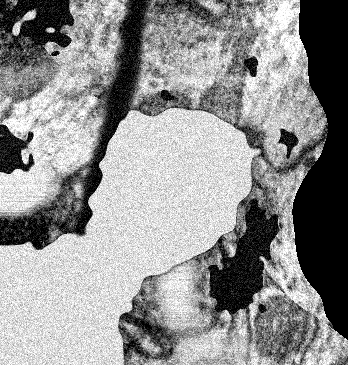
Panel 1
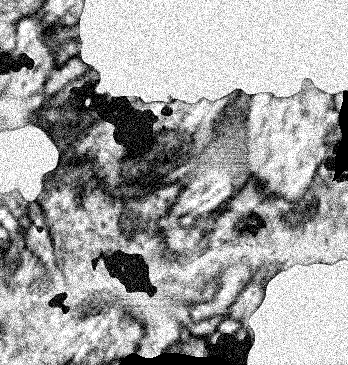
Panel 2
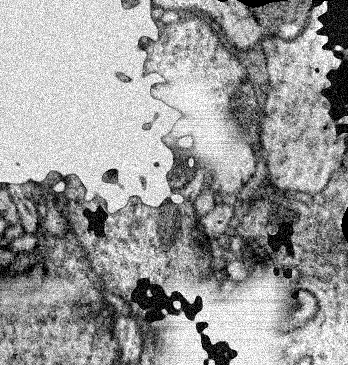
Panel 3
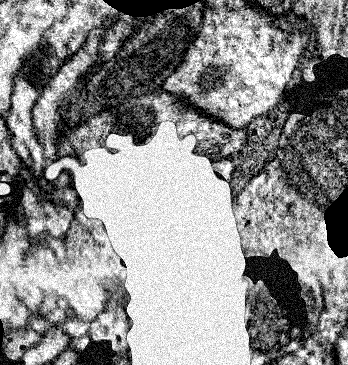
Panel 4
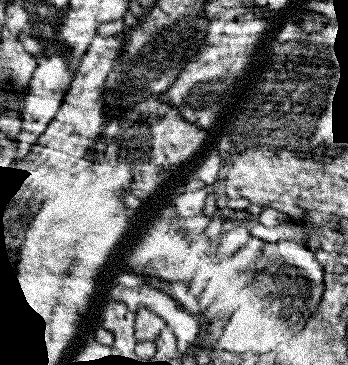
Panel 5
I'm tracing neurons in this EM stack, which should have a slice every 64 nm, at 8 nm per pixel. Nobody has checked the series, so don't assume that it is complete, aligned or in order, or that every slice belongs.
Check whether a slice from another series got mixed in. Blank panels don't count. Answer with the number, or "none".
none

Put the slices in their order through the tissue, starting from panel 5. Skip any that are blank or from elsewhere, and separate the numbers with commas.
5, 4, 1, 2, 3

